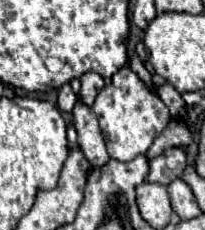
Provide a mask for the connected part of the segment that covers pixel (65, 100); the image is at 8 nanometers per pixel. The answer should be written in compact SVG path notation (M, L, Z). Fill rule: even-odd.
M65 84L65 86L61 86L59 88L59 96L57 96L57 106L59 106L59 110L61 112L71 112L73 110L73 104L75 104L75 92L71 90L71 86L69 84Z

